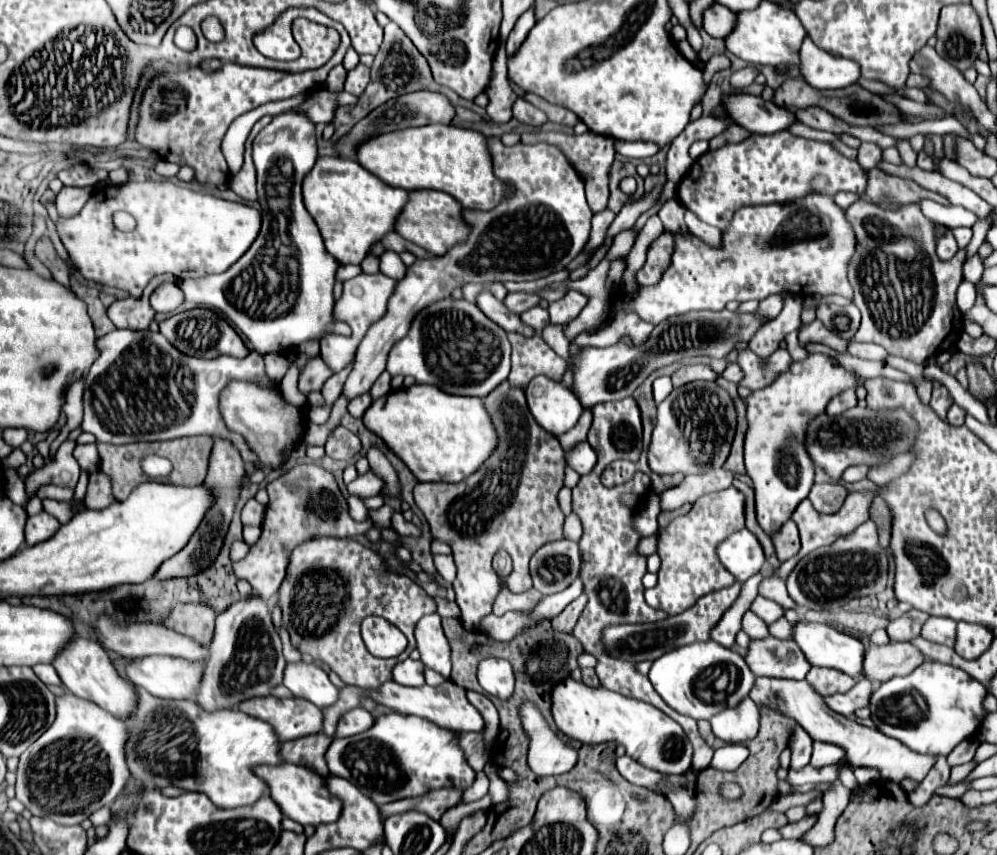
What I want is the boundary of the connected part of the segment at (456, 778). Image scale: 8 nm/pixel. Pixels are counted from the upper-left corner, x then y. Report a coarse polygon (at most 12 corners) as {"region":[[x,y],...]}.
{"region":[[398,712],[326,762],[378,806],[474,782],[450,730]]}

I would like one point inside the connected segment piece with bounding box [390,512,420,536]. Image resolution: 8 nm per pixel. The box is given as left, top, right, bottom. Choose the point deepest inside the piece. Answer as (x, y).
(399, 524)

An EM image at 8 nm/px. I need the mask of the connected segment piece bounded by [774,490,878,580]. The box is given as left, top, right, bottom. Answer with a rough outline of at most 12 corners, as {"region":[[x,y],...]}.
{"region":[[878,490],[852,492],[836,514],[802,500],[792,514],[802,550],[774,574],[786,580],[806,554],[868,520]]}

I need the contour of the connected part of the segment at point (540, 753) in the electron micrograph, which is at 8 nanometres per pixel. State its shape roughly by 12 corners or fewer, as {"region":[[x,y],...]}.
{"region":[[534,702],[518,708],[528,764],[540,776],[570,772],[578,752]]}

